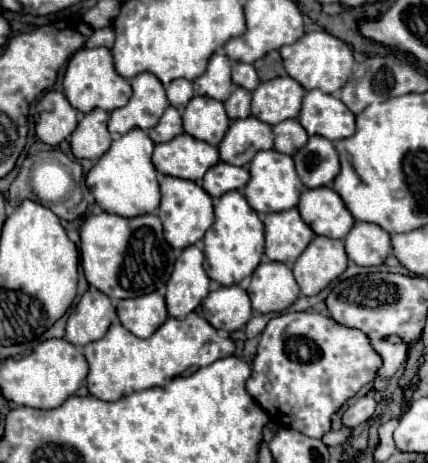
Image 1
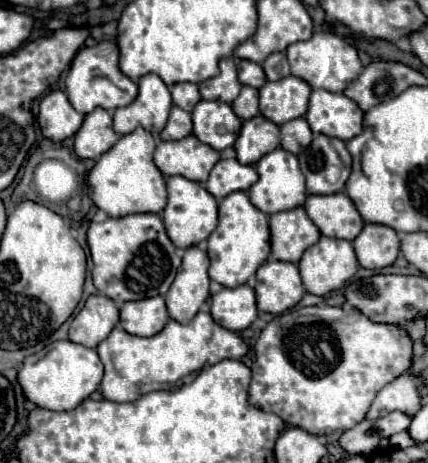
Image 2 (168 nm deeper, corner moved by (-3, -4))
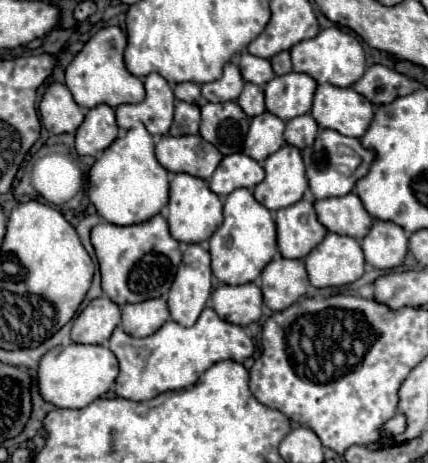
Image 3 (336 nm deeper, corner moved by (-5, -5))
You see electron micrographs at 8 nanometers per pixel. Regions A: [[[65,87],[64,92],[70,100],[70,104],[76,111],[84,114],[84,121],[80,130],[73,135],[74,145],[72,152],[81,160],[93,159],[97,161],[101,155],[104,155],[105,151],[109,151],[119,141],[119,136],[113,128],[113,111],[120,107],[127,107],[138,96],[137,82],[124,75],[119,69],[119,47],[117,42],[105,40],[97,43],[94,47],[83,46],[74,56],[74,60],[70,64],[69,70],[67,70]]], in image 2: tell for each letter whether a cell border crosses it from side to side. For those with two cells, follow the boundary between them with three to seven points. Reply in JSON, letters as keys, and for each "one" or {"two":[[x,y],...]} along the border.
{"A":{"two":[[111,113],[106,108],[96,106],[84,116]]}}

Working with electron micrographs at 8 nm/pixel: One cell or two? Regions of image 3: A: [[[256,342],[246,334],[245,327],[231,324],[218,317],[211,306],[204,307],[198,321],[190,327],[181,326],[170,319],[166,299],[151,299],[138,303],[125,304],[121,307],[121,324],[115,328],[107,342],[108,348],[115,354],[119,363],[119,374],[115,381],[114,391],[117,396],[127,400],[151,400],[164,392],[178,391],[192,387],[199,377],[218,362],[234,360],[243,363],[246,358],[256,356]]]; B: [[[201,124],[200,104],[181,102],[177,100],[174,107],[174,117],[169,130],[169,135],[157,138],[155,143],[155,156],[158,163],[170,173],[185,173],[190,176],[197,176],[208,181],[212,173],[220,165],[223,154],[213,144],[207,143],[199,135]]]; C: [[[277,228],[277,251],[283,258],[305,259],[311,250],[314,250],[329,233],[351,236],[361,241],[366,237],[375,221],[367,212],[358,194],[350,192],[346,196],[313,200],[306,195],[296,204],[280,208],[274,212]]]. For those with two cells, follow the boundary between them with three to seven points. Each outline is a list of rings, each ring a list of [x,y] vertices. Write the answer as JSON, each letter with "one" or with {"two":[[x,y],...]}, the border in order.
{"A":{"two":[[169,319],[155,331],[144,337],[130,335],[118,325]]},"B":{"two":[[169,135],[184,135],[198,135]]},"C":{"two":[[314,200],[313,208],[317,219],[329,232]]}}

